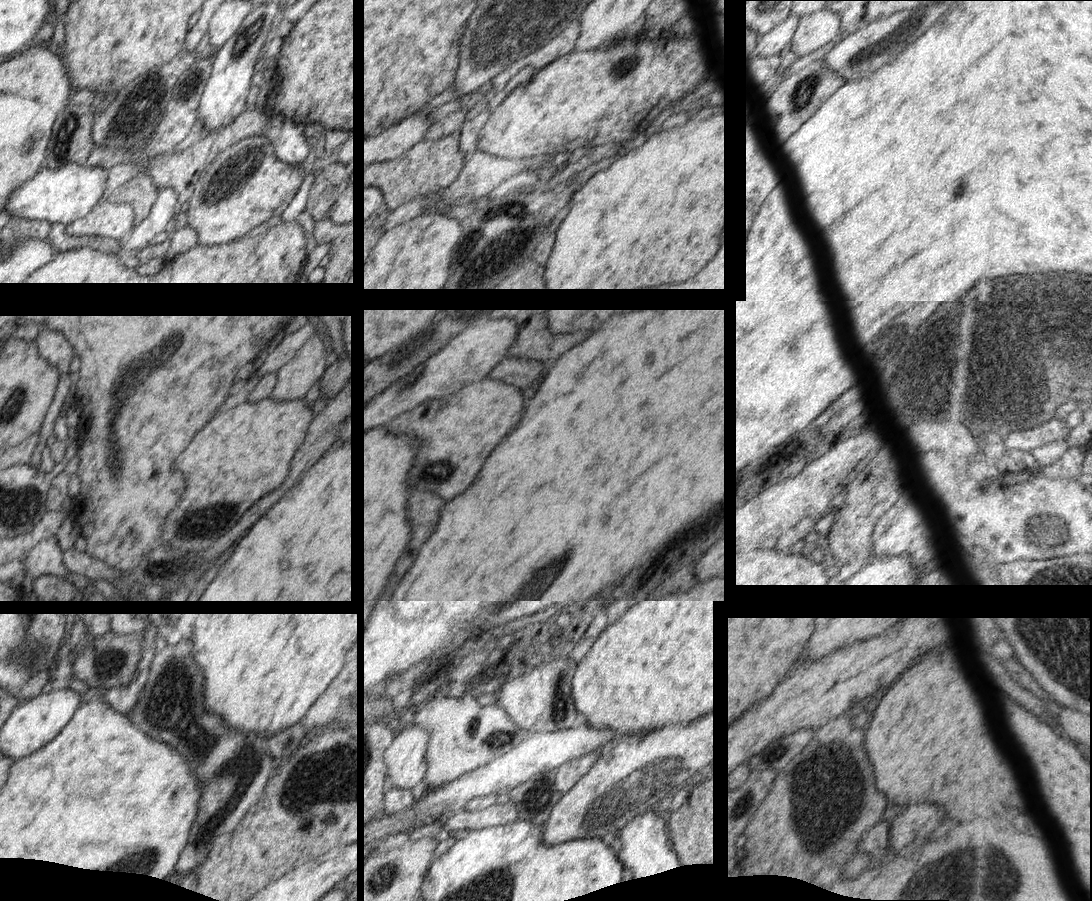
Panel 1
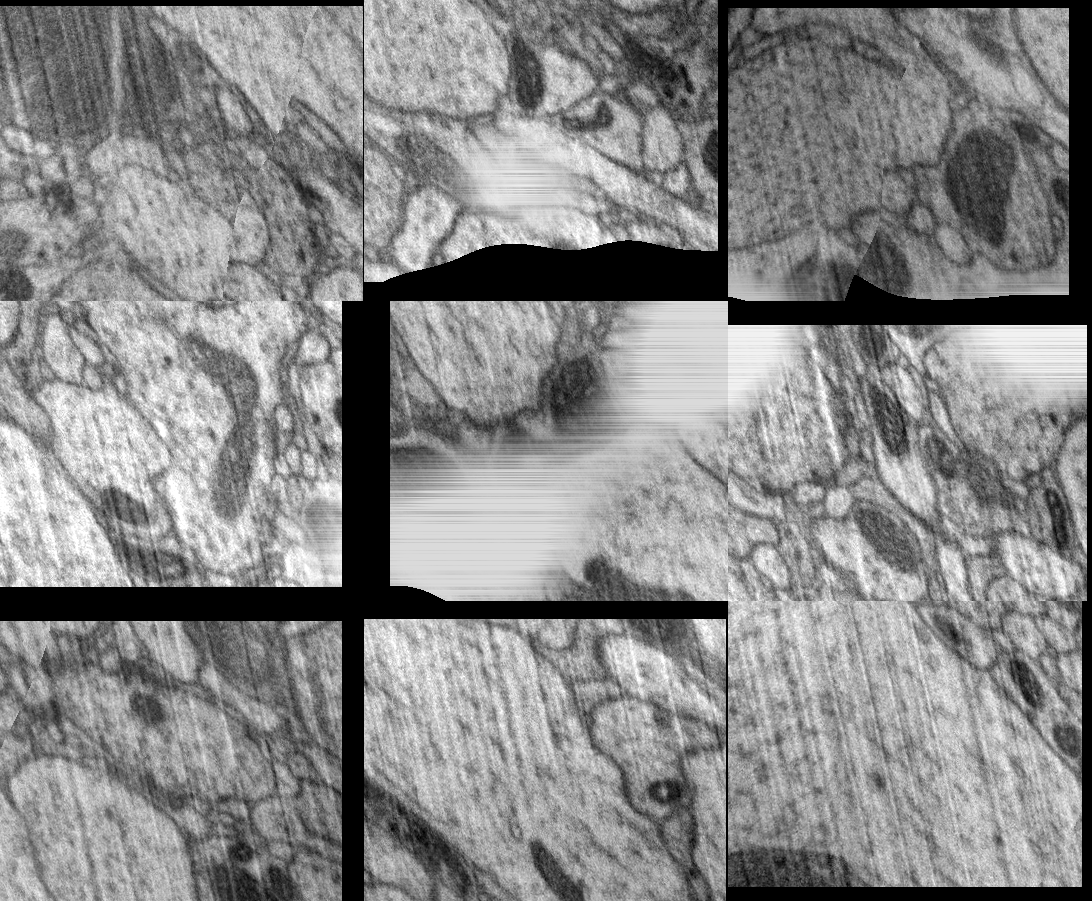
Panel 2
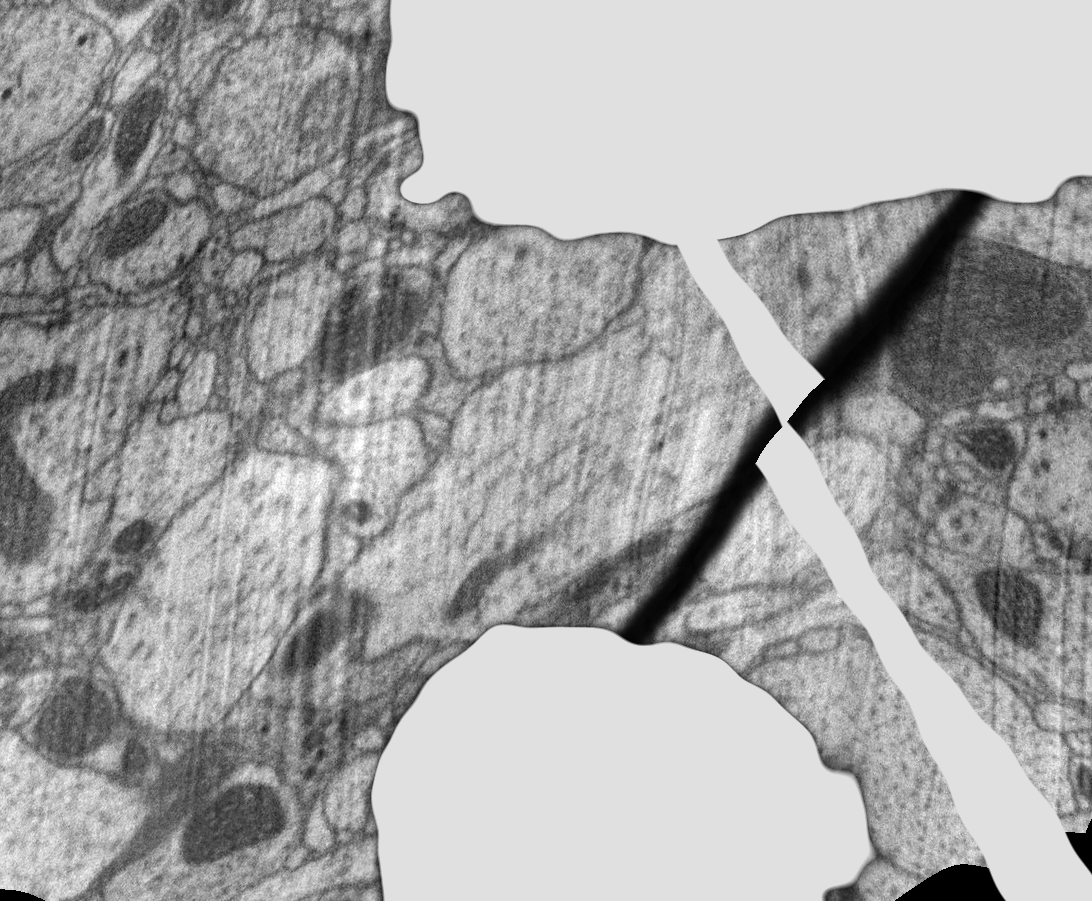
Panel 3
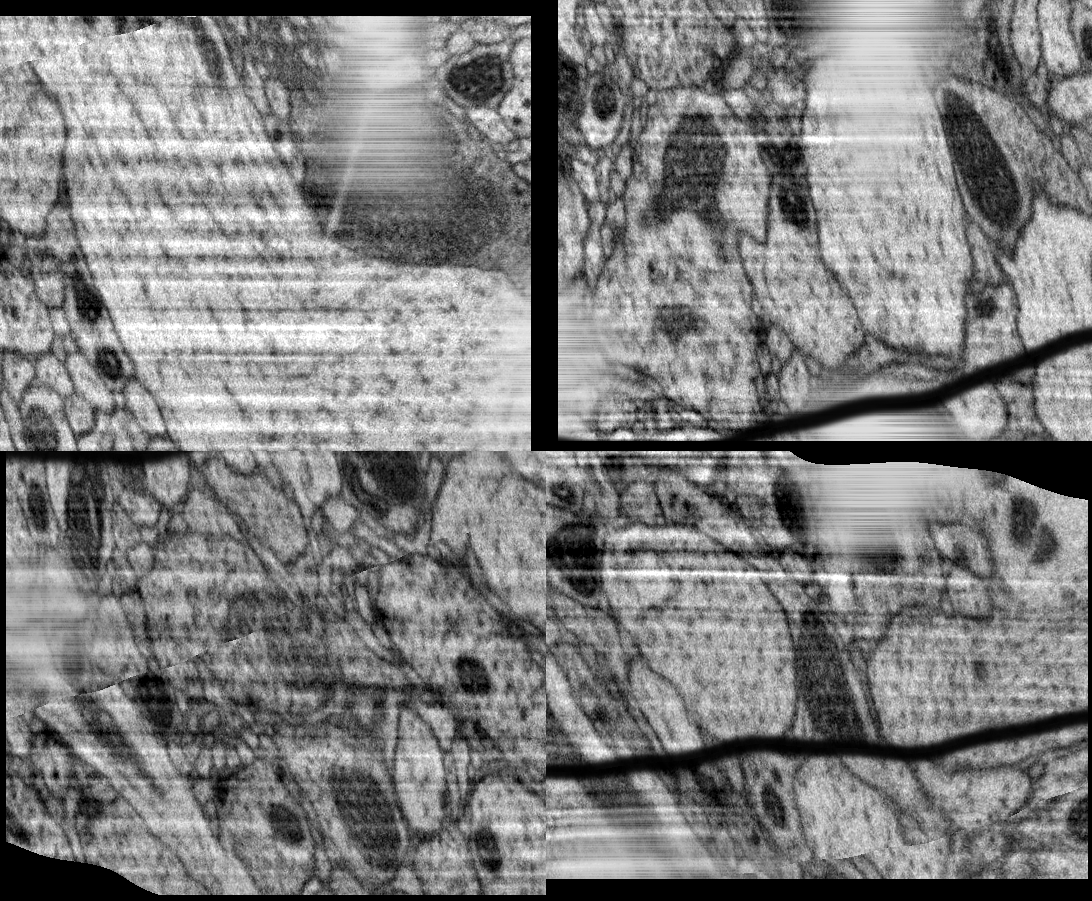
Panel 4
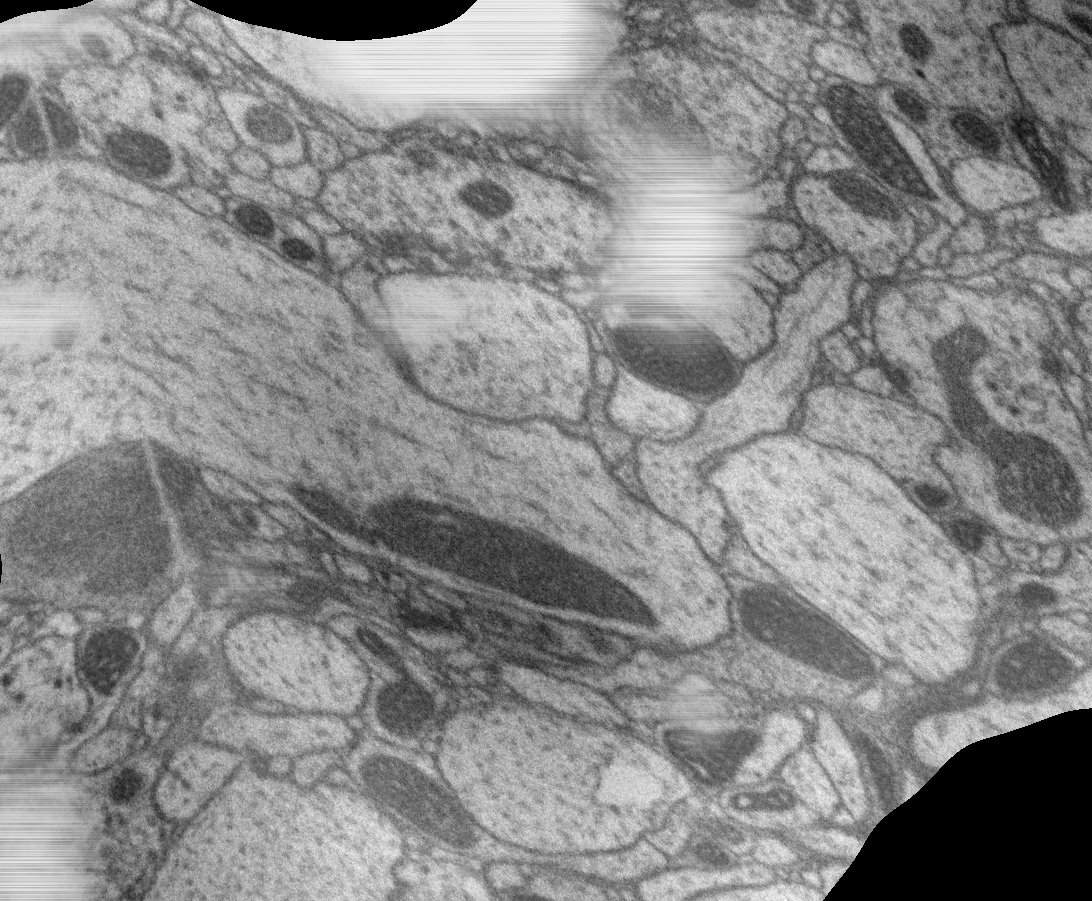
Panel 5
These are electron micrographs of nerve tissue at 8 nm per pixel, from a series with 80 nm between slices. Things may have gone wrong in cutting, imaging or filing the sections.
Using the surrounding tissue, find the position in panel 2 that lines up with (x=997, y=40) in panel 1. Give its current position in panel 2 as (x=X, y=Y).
(x=850, y=626)

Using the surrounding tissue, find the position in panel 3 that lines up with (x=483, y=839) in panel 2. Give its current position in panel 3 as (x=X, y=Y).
(x=537, y=574)

